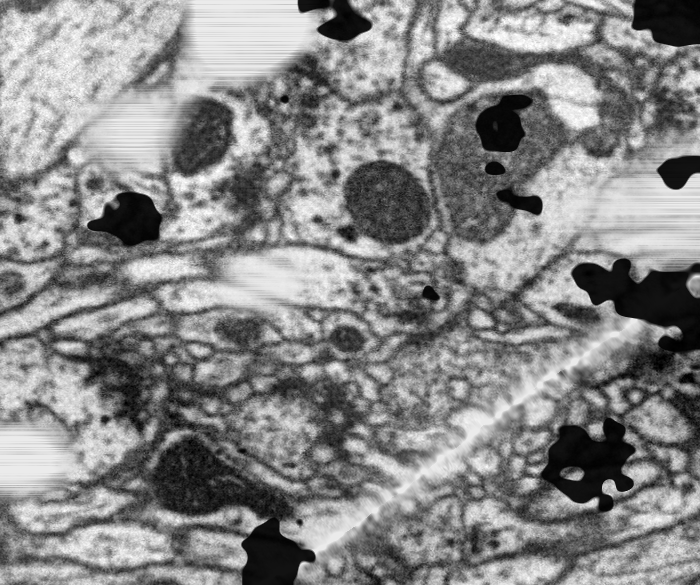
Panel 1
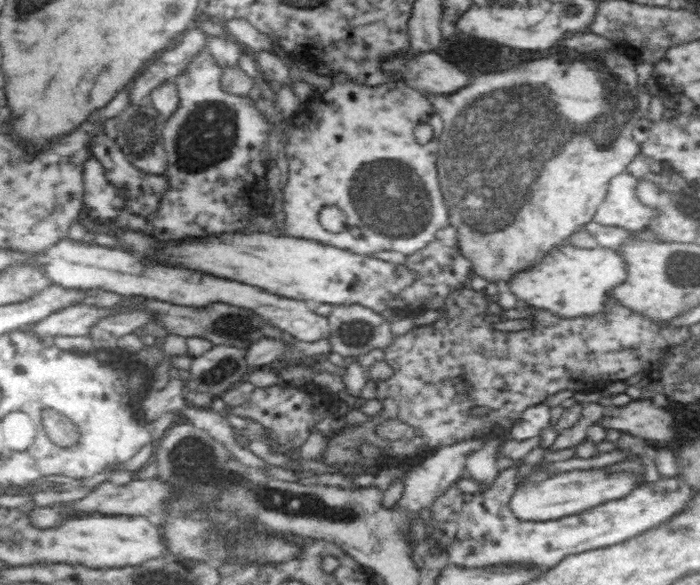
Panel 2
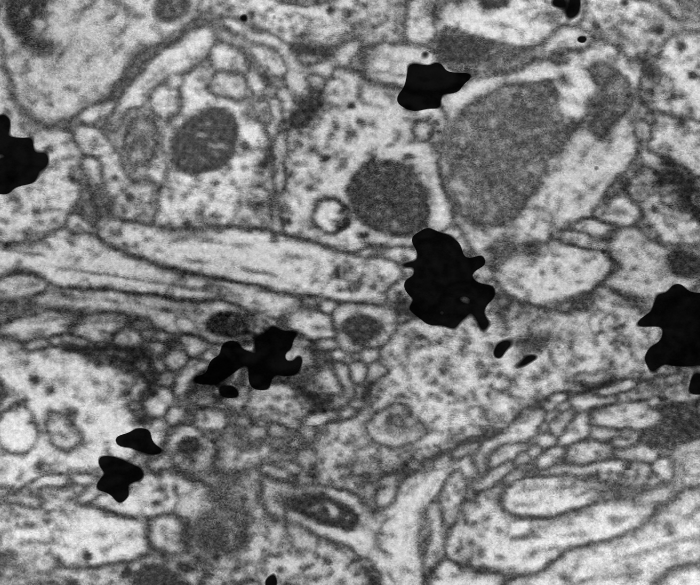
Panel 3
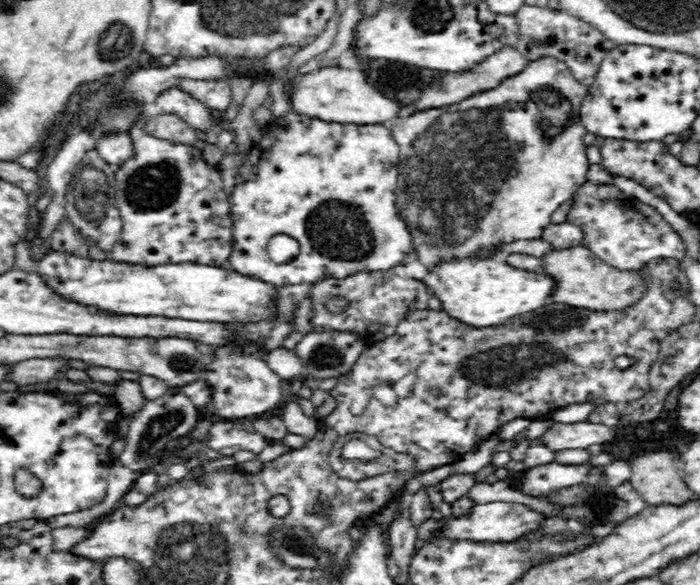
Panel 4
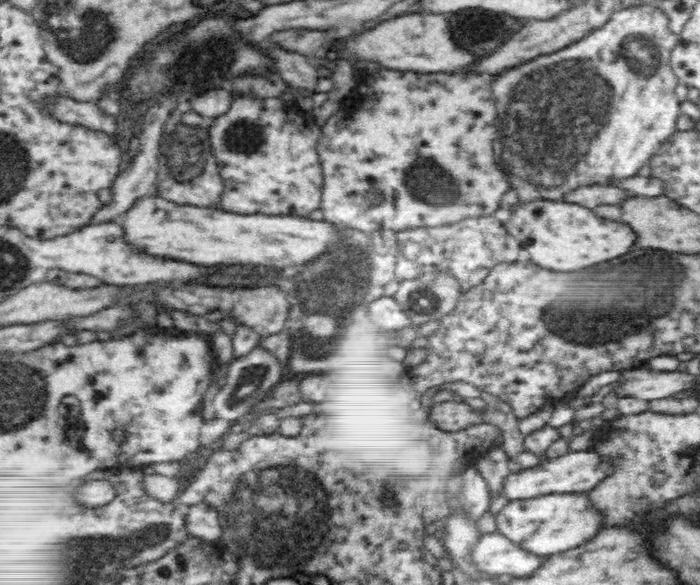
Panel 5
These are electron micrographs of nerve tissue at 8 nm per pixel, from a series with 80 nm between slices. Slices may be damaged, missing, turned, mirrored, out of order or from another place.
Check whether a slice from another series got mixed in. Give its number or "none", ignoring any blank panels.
none

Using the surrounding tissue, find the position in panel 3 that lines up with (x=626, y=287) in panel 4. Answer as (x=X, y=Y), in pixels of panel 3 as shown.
(x=671, y=267)

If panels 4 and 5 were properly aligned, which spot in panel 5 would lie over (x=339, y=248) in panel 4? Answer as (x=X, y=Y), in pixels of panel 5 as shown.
(x=432, y=199)

